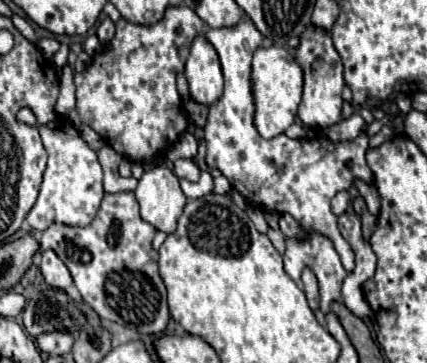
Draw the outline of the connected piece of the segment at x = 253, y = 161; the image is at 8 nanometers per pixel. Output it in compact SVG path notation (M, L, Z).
M243 16L235 28L209 30L205 36L215 46L225 76L223 94L209 106L207 124L203 128L207 140L207 166L219 170L229 180L231 188L247 202L279 214L291 214L305 230L331 238L341 256L343 268L351 272L355 266L355 254L339 234L337 216L331 212L329 202L337 192L349 190L355 178L363 178L365 182L373 180L365 162L369 138L365 132L351 142L331 142L327 138L293 140L287 136L275 136L271 140L261 138L253 122L255 102L251 60L253 52L261 46L263 36L247 16Z

